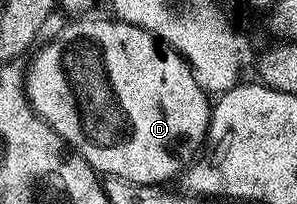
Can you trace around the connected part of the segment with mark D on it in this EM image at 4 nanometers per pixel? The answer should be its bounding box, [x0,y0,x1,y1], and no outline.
[24,16,210,186]

